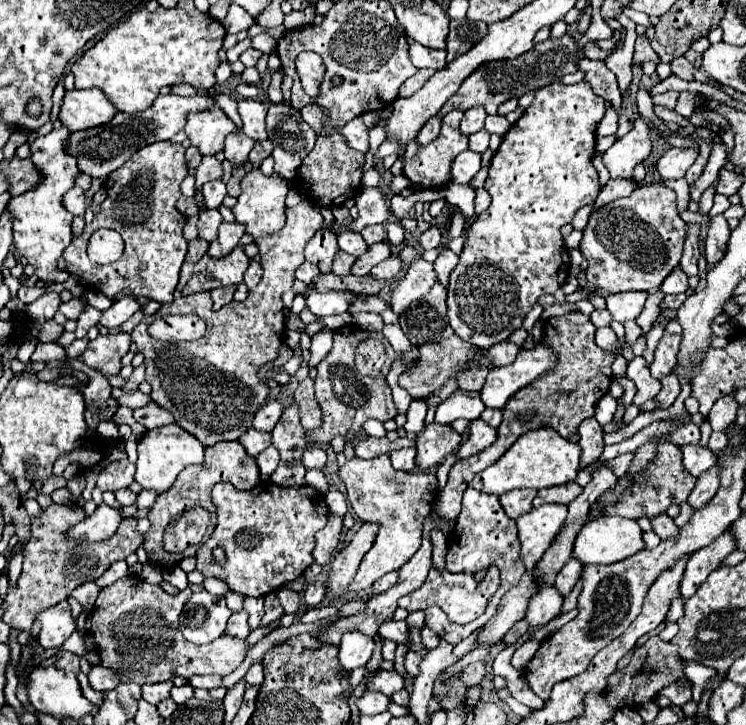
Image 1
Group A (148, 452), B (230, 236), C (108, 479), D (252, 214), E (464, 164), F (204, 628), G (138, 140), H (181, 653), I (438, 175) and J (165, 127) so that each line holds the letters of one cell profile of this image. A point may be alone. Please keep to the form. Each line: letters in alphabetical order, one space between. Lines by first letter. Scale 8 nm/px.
A
B
C
D
E
F
G J
H
I

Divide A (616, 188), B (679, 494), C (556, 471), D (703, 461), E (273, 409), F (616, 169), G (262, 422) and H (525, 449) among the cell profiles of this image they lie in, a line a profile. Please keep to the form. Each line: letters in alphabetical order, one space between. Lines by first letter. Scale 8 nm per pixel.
A
B
C H
D
E G
F

